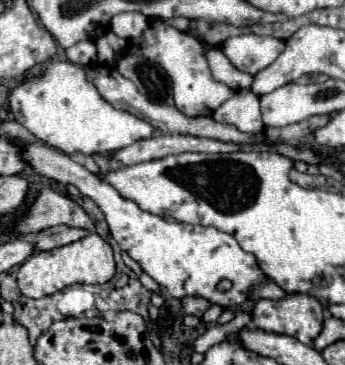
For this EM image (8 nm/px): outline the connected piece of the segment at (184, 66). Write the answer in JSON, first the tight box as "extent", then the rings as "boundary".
{"extent":[138,21,232,115],"boundary":[[[152,21],[150,27],[138,39],[138,43],[140,43],[142,55],[146,55],[146,59],[158,63],[170,75],[174,103],[182,113],[212,115],[232,95],[230,87],[212,79],[206,57],[204,57],[204,45],[198,39],[190,37],[188,33],[182,33],[162,21]]]}

